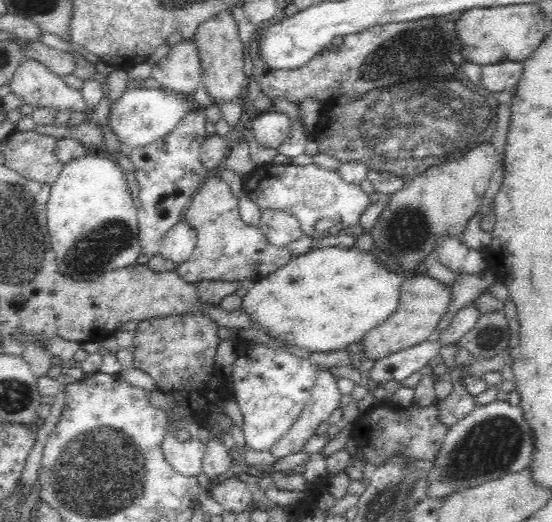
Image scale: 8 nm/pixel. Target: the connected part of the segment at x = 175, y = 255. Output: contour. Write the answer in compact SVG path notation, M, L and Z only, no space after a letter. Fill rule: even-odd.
M183 218L165 234L160 253L165 259L171 260L175 264L181 264L181 262L189 260L196 246L196 230L191 228Z

